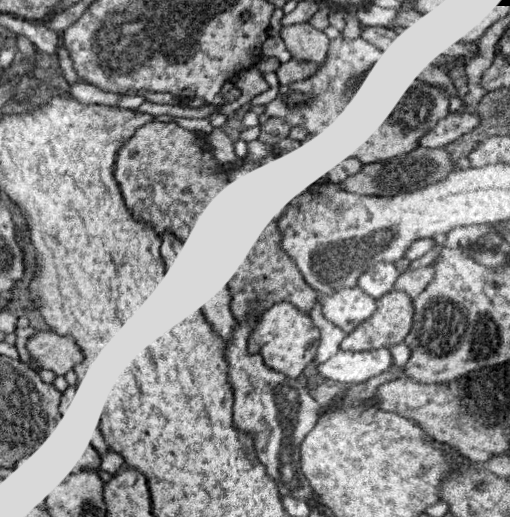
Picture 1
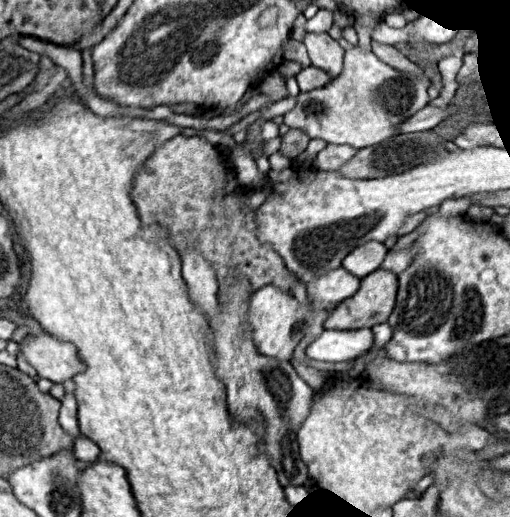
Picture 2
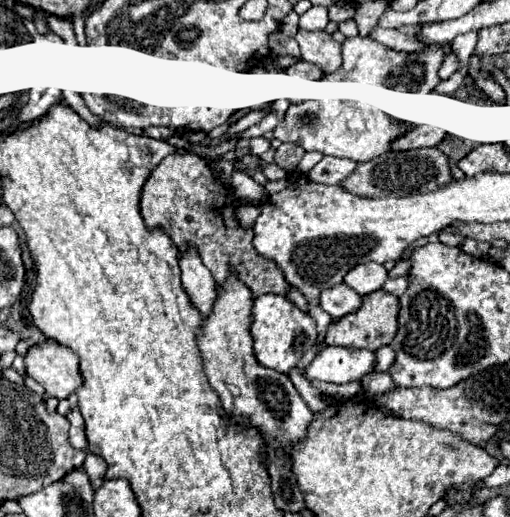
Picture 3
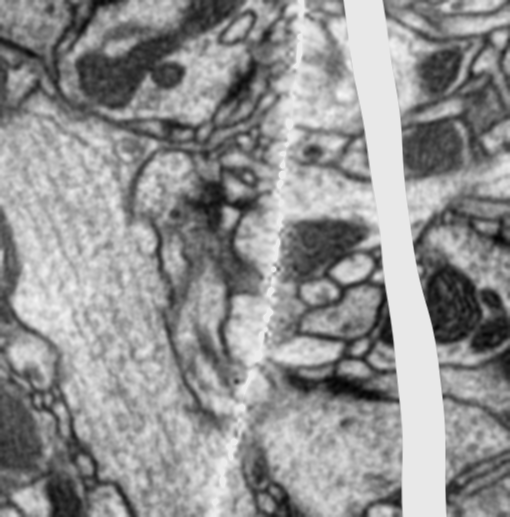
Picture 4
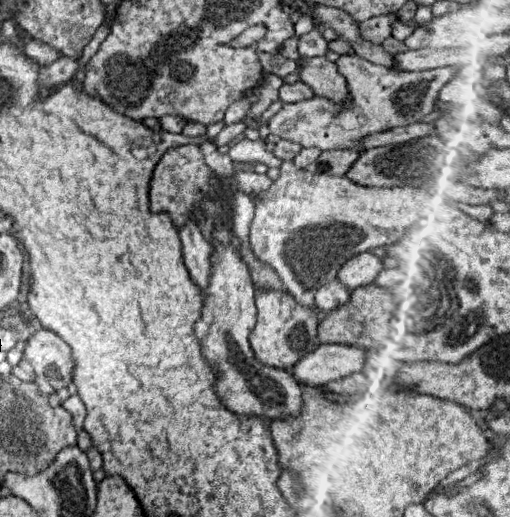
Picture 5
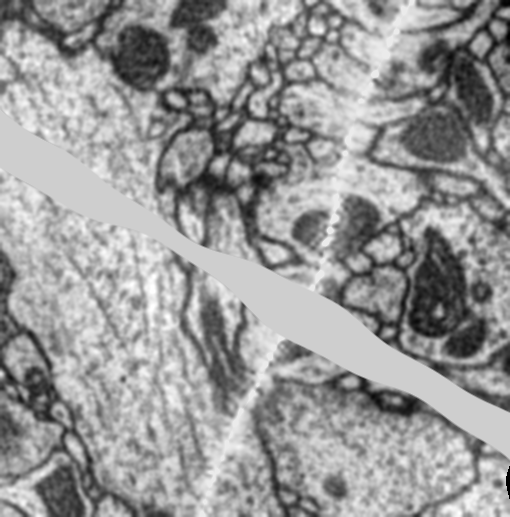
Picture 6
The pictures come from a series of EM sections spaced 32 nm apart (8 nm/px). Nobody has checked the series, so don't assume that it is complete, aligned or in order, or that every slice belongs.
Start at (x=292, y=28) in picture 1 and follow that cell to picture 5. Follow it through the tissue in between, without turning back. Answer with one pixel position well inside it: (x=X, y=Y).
(x=319, y=73)

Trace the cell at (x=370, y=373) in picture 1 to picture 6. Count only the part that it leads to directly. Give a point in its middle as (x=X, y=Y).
(x=321, y=367)

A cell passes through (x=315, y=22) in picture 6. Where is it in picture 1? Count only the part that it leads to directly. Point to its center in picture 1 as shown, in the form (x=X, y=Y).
(x=306, y=9)

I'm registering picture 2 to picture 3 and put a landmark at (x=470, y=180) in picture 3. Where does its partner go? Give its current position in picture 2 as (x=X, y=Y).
(x=469, y=154)

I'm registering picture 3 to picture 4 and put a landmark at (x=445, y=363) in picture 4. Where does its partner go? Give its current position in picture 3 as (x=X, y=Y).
(x=422, y=384)

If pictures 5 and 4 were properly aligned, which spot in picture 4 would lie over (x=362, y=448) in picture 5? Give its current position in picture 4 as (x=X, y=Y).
(x=321, y=447)

